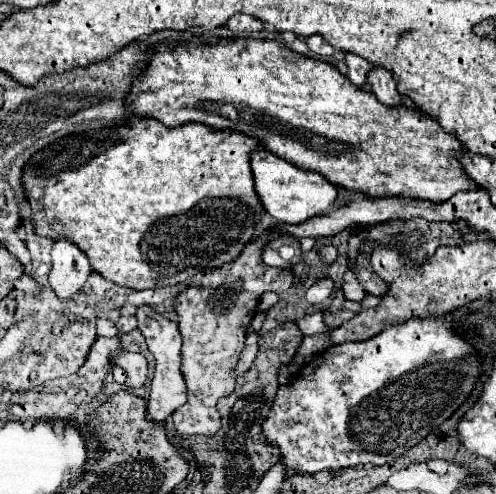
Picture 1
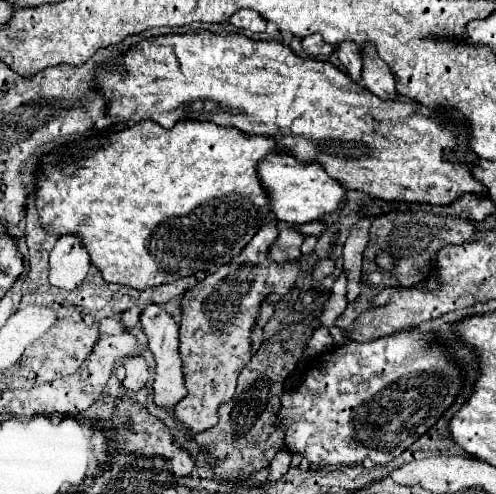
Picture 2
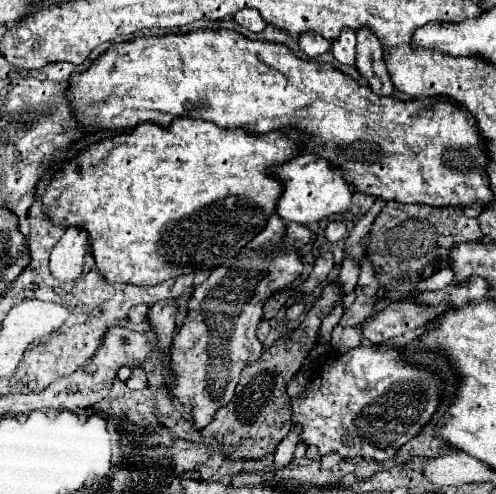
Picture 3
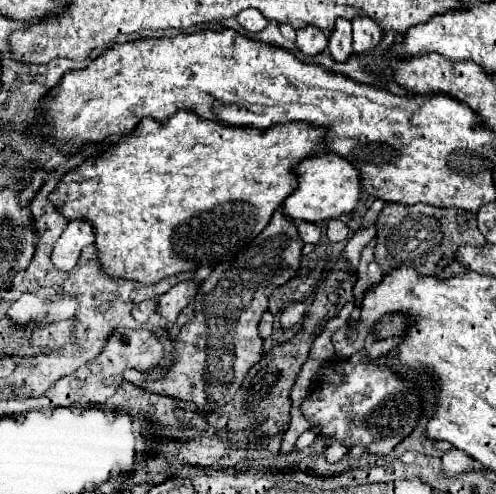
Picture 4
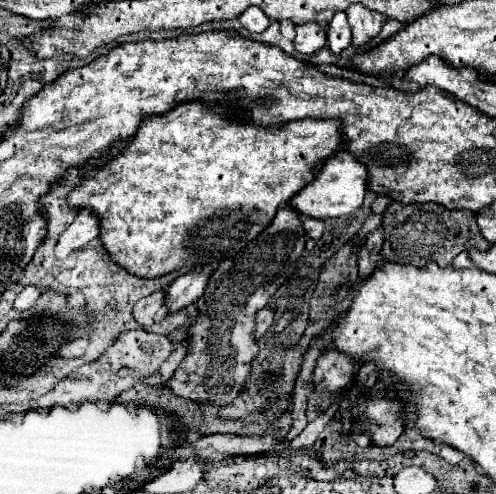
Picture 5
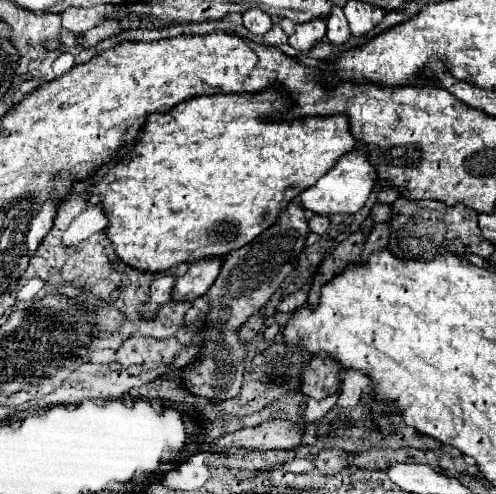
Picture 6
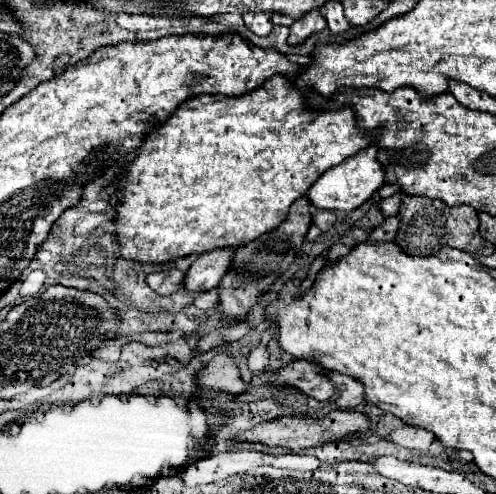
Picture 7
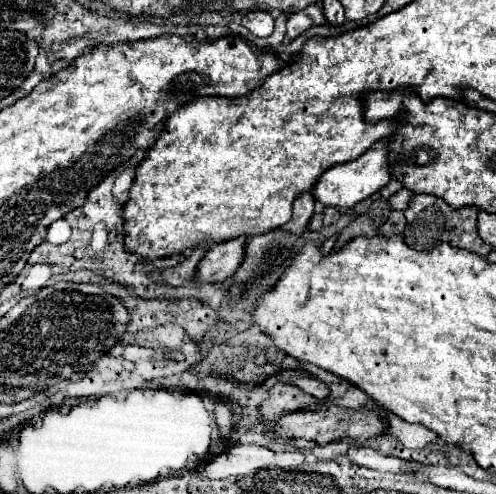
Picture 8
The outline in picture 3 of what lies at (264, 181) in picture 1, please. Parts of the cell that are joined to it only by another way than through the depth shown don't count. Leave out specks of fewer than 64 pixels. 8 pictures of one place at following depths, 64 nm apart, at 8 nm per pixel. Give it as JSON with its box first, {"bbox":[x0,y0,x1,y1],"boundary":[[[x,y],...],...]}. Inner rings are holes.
{"bbox":[274,154,354,226],"boundary":[[[300,154],[294,160],[286,162],[282,168],[276,168],[274,172],[284,182],[284,194],[280,196],[276,212],[286,222],[292,220],[310,226],[332,214],[344,214],[352,204],[354,188],[344,178],[344,170],[332,166],[332,162],[324,160],[322,156]]]}

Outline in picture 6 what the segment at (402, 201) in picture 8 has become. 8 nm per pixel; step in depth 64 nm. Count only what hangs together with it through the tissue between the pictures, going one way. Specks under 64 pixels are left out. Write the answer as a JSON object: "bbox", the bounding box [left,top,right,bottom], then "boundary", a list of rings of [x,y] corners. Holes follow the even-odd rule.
{"bbox":[372,204,392,222],"boundary":[[[374,204],[372,218],[374,222],[388,222],[392,218],[392,204]]]}

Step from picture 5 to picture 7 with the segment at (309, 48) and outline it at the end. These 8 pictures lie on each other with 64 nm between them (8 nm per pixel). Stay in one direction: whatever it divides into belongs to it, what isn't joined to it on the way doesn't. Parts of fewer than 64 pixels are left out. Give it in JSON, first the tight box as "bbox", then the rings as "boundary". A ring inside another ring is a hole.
{"bbox":[288,12,326,44],"boundary":[[[308,12],[308,16],[302,16],[300,20],[294,20],[294,24],[290,26],[290,36],[288,36],[288,44],[300,44],[302,40],[306,40],[310,34],[320,32],[326,28],[326,20],[320,12]]]}

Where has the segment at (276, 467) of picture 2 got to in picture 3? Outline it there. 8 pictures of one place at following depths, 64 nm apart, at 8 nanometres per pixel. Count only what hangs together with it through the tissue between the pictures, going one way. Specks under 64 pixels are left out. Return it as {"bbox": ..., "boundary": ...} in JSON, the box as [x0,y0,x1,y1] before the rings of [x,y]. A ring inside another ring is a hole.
{"bbox":[274,428,296,466],"boundary":[[[292,428],[288,432],[288,436],[278,444],[276,452],[274,452],[274,464],[276,466],[286,466],[290,460],[292,460],[292,454],[294,454],[294,448],[296,448],[296,428]]]}

